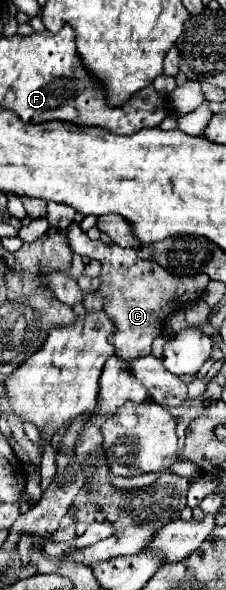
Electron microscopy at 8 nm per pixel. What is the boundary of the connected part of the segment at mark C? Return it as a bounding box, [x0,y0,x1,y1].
[68,222,210,360]

